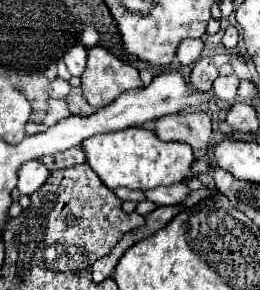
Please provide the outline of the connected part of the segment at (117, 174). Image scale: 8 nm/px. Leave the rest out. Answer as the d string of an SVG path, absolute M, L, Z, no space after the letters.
M127 127L115 133L93 135L85 139L83 147L87 153L87 163L109 189L127 187L147 191L159 185L183 183L193 175L191 165L195 157L187 143L161 141L153 131L147 131L143 127Z

